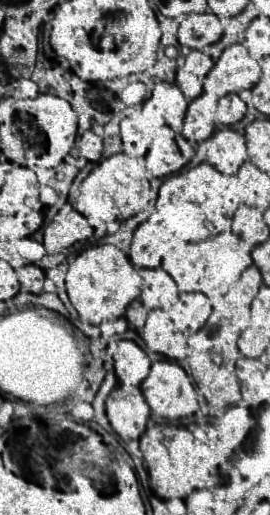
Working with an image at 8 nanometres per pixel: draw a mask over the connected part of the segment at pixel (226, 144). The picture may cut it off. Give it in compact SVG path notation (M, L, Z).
M232 127L218 129L208 139L208 163L212 163L218 171L230 175L248 159L246 137L242 131Z

